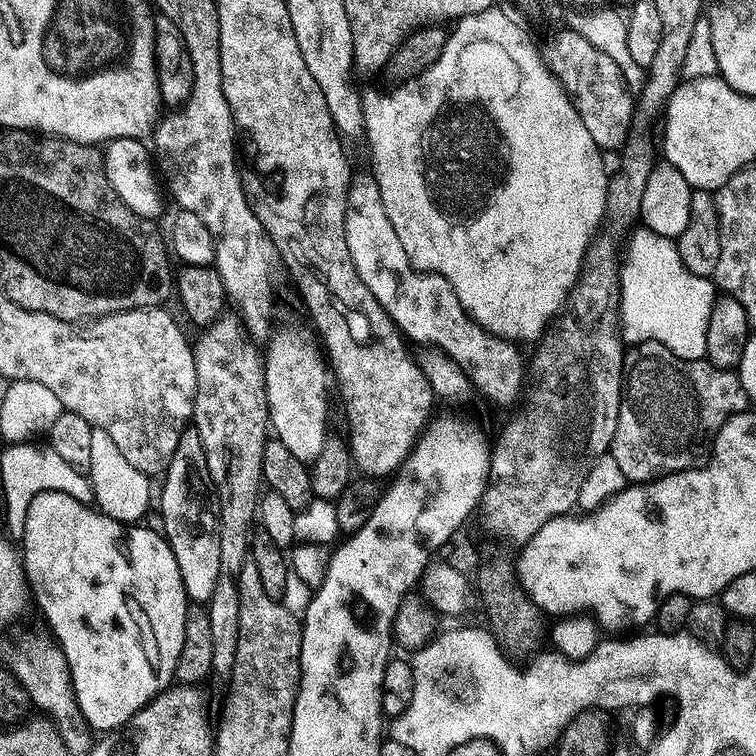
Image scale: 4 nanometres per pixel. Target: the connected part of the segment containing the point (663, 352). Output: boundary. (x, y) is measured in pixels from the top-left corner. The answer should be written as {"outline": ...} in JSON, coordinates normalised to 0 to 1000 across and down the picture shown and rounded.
{"outline":[[[857,450],[853,455],[840,456],[833,466],[833,480],[823,509],[817,563],[812,569],[807,602],[812,611],[817,611],[817,618],[831,638],[868,635],[872,630],[925,619],[935,610],[942,583],[952,565],[967,550],[988,545],[991,540],[989,522],[972,491],[946,487],[935,475],[903,476],[881,458]]]}

